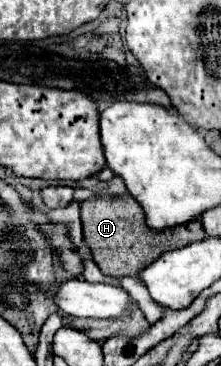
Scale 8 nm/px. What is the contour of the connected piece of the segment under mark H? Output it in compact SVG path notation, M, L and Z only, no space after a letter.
M129 193L121 197L109 197L109 195L89 197L87 201L81 203L81 221L83 221L83 239L91 249L93 261L105 275L113 277L135 277L141 269L151 265L161 253L185 247L201 239L201 229L199 233L193 233L191 223L175 227L173 239L171 229L167 231L149 229L141 205Z

